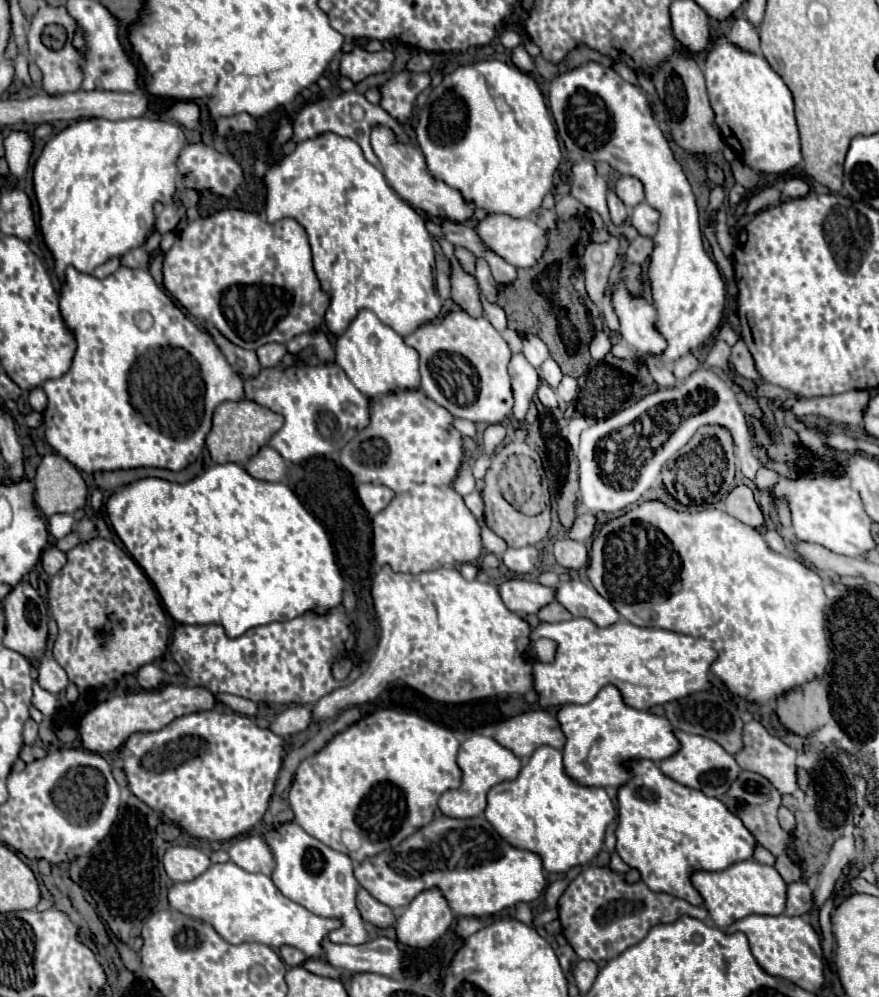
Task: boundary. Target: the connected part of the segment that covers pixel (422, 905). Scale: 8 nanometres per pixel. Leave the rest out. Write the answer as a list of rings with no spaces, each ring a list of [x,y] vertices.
[[[439,889],[423,891],[399,913],[397,941],[413,951],[433,947],[449,929],[453,913]]]

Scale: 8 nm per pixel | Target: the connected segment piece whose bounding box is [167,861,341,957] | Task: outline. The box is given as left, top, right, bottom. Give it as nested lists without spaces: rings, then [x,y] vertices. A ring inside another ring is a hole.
[[[233,861],[211,865],[203,875],[195,877],[195,881],[175,883],[169,889],[167,899],[173,909],[209,923],[231,945],[247,941],[257,941],[269,947],[291,945],[301,949],[307,957],[319,957],[323,953],[321,941],[331,929],[341,925],[337,919],[323,919],[303,905],[283,897],[271,877],[263,873],[247,873]]]

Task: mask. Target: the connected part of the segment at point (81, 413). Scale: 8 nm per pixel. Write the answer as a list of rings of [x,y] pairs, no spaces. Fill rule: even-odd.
[[[121,265],[105,279],[81,275],[71,269],[63,283],[59,307],[65,325],[75,333],[77,349],[71,369],[63,377],[49,379],[43,385],[49,397],[47,409],[43,411],[49,445],[85,473],[133,467],[181,471],[191,465],[203,453],[213,409],[227,399],[243,399],[243,381],[239,373],[231,369],[211,335],[195,325],[183,309],[167,297],[147,269]],[[145,313],[151,317],[151,323],[143,327],[139,325],[139,317]]]

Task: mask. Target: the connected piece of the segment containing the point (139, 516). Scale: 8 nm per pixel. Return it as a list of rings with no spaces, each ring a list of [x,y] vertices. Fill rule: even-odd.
[[[237,463],[213,465],[203,475],[199,475],[199,477],[187,481],[187,483],[171,483],[171,481],[165,481],[165,479],[155,479],[155,477],[133,481],[131,485],[125,485],[123,489],[115,491],[105,501],[105,511],[107,511],[107,517],[109,517],[111,527],[115,529],[117,537],[123,541],[125,549],[129,551],[129,555],[137,561],[137,565],[151,579],[151,583],[155,585],[165,609],[169,611],[169,615],[177,623],[195,623],[195,625],[217,623],[217,625],[221,625],[225,629],[225,633],[229,637],[239,637],[251,627],[267,625],[267,623],[273,623],[273,621],[289,621],[289,619],[295,619],[295,617],[299,617],[299,615],[303,615],[305,611],[311,611],[311,609],[317,611],[317,613],[325,613],[327,609],[337,607],[341,603],[343,577],[339,573],[339,567],[335,565],[333,549],[331,549],[329,537],[323,531],[323,527],[307,513],[307,509],[299,503],[299,499],[295,497],[295,493],[287,485],[253,479]]]

